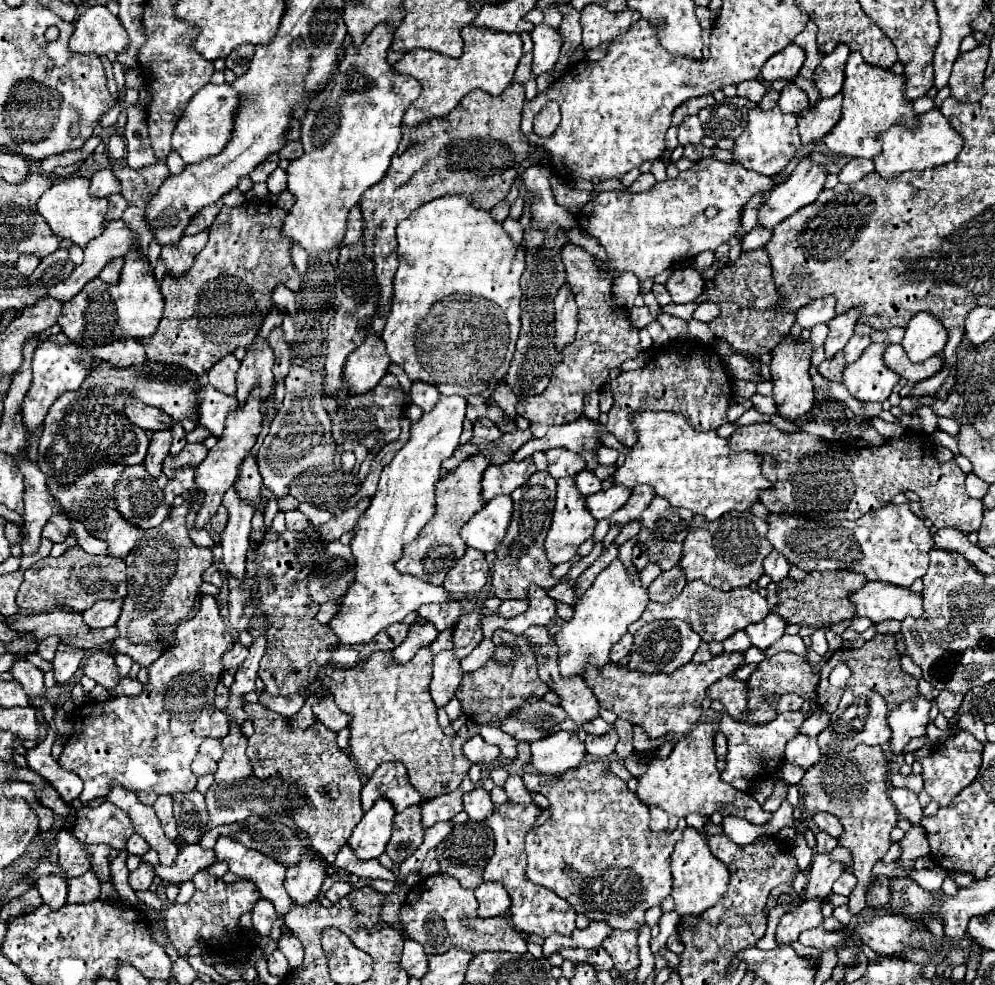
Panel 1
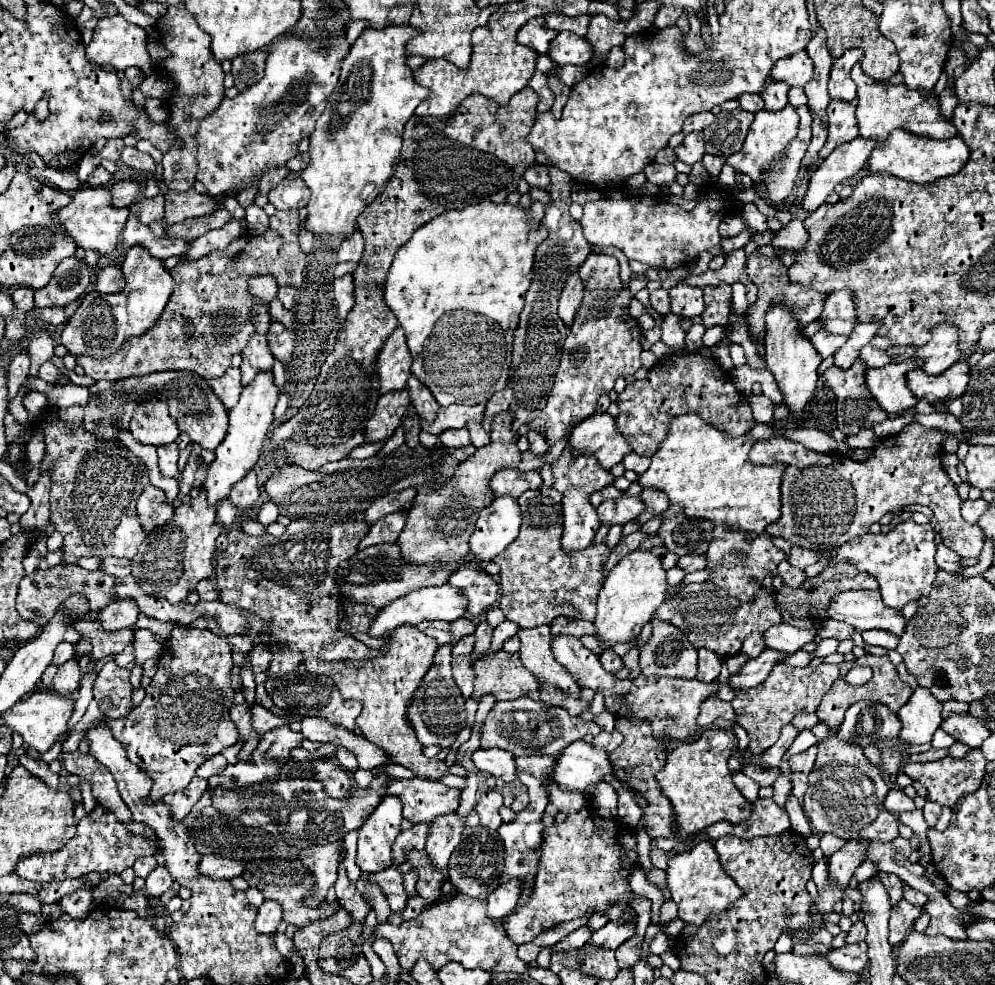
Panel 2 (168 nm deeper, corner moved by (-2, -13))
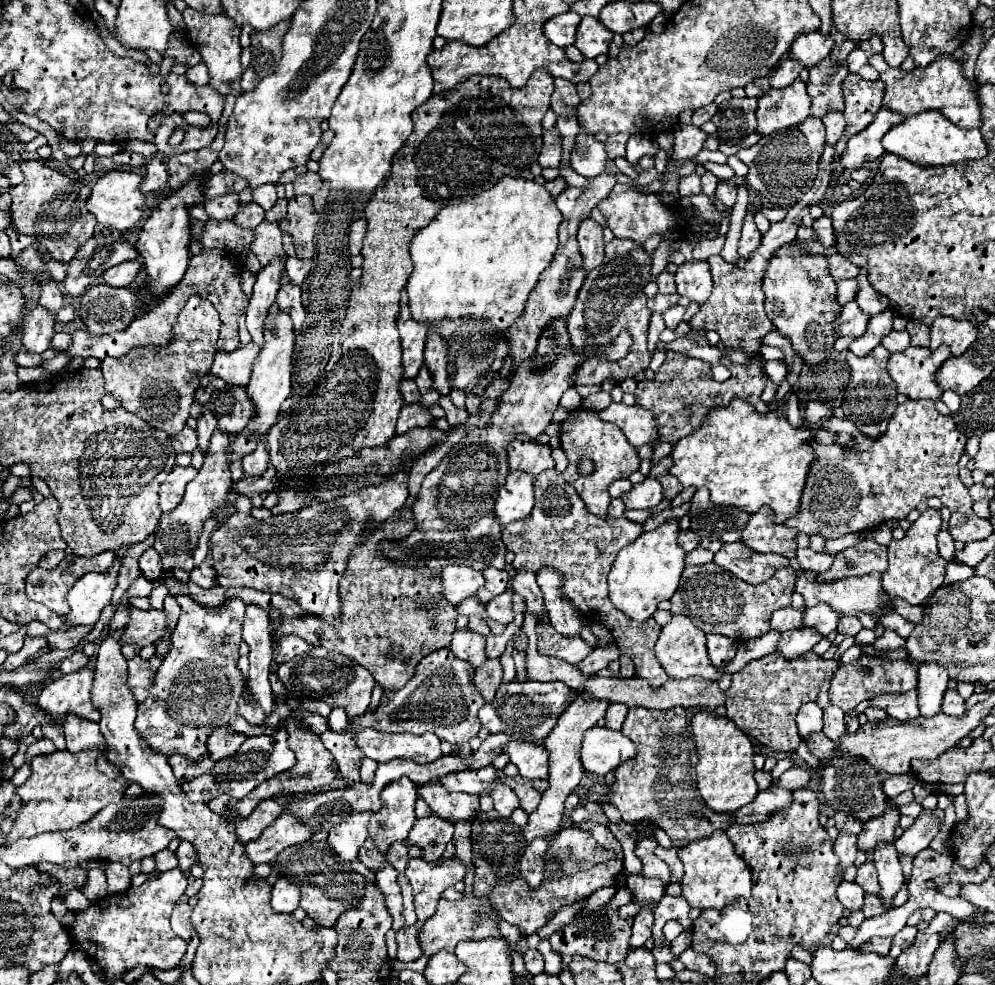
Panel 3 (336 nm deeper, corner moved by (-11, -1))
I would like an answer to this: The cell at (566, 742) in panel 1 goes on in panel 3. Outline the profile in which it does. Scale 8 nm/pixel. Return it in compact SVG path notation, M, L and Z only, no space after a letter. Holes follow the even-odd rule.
M591 727L585 731L581 745L581 763L587 773L605 775L633 755L635 745L623 733L605 727Z

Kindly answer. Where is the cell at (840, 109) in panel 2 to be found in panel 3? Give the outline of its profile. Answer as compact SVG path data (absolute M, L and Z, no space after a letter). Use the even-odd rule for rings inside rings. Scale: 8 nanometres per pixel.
M849 75L843 81L843 97L847 127L841 139L835 143L837 157L843 153L849 137L863 131L873 121L877 109L881 109L879 101L883 101L883 81L865 81L861 77Z

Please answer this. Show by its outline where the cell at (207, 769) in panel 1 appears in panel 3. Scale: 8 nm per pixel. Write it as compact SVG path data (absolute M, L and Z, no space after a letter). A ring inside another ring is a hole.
M223 731L215 733L211 737L211 759L221 761L231 757L241 747L243 741L245 741L245 735L241 733L223 733Z

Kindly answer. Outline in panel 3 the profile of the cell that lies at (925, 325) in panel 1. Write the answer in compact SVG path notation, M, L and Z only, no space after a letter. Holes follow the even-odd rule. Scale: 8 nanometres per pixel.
M937 317L931 325L931 345L929 349L937 349L939 345L947 345L953 357L965 353L965 349L977 339L977 327L965 319L953 317Z

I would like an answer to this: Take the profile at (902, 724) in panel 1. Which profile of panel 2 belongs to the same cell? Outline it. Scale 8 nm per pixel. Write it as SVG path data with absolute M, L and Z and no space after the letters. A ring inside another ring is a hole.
M916 687L908 703L898 711L898 717L902 721L902 741L912 745L930 743L942 723L942 703L928 689Z

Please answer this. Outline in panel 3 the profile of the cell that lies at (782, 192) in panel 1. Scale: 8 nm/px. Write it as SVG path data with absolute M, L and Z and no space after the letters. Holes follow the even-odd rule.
M881 107L879 113L875 115L873 123L847 141L847 149L839 157L839 165L843 169L847 169L847 167L859 169L859 167L865 167L869 163L875 163L885 153L885 149L881 147L881 137L893 125L897 125L901 121L903 121L901 117L895 117L895 113Z

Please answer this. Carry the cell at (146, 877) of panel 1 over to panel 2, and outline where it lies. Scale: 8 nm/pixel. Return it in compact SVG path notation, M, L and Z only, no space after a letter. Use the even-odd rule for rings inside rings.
M166 867L154 869L146 879L146 895L148 897L160 897L164 891L172 887L174 879L170 877L170 871Z

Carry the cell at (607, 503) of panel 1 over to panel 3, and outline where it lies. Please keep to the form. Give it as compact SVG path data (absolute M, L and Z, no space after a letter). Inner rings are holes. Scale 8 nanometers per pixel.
M647 477L643 483L633 485L629 493L621 495L621 501L625 503L627 509L649 509L655 507L661 499L663 499L661 485L651 477Z

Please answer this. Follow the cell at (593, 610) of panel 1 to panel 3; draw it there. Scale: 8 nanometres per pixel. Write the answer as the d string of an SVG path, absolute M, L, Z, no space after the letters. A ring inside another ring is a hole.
M669 521L657 527L655 531L643 533L639 539L635 539L631 545L625 545L619 551L609 571L609 599L629 619L633 621L649 619L655 613L659 601L671 599L673 593L677 591L679 577L685 567L683 563L685 553L677 545L677 535L679 535L677 521Z

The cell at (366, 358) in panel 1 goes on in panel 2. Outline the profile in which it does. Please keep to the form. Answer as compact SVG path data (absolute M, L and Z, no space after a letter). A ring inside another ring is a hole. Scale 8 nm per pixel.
M396 327L394 333L386 339L386 345L382 347L382 353L378 353L376 361L380 393L406 389L406 383L412 375L410 365L412 365L412 355L406 349L404 333L400 327Z

